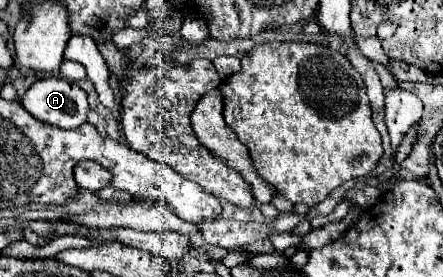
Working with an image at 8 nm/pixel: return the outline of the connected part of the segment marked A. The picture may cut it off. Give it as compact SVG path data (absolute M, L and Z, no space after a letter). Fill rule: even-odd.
M45 77L35 81L23 95L21 105L39 121L75 129L87 121L87 95L75 83L59 77Z

